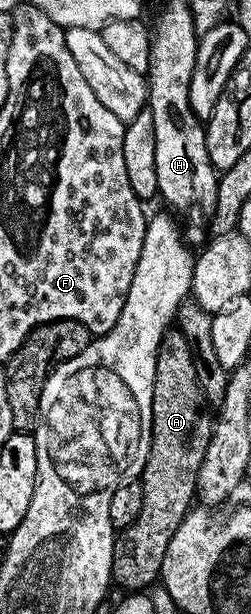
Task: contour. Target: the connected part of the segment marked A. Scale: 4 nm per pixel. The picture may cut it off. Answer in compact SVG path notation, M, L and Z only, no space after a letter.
M177 329L167 331L160 341L160 349L156 357L156 381L152 389L152 437L148 449L148 461L144 465L140 482L142 484L142 504L140 513L136 513L136 521L132 525L121 528L114 540L112 553L113 582L118 583L130 593L142 593L153 588L159 582L164 565L164 553L168 553L168 541L172 541L172 533L180 529L180 521L195 506L198 493L198 474L204 461L204 449L208 449L208 441L212 430L212 407L206 402L200 389L200 381L196 377L196 368L192 366L192 349L188 349L188 341Z

